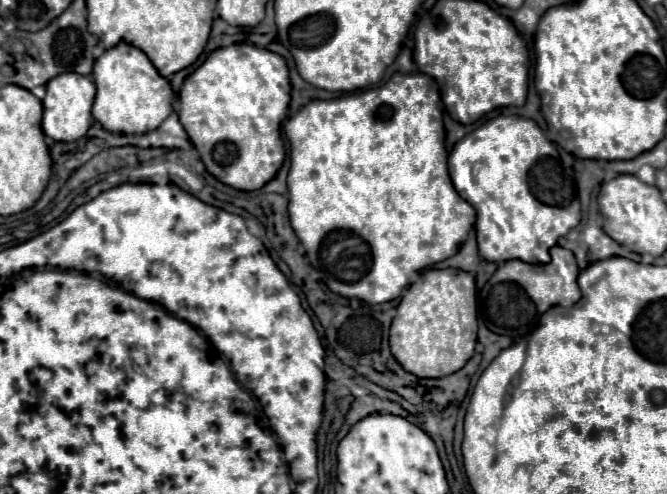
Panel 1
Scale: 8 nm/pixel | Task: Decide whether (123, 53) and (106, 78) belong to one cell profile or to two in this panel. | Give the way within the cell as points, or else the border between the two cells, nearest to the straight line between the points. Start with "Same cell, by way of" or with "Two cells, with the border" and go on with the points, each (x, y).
Same cell, by way of (106, 65)

